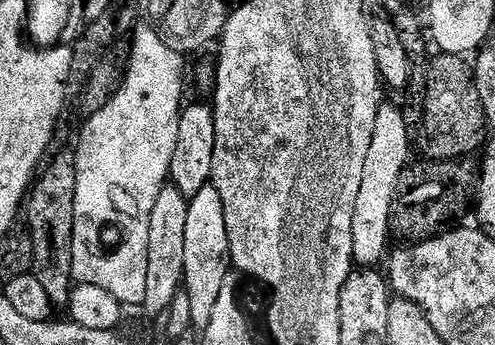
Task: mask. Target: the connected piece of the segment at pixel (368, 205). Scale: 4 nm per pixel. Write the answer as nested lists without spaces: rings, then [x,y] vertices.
[[[388,102],[381,103],[378,110],[378,118],[374,118],[374,138],[370,138],[370,150],[366,153],[366,167],[362,169],[362,187],[358,189],[358,202],[354,202],[354,222],[352,223],[352,233],[354,234],[354,254],[352,255],[353,261],[360,266],[376,266],[379,265],[379,260],[385,259],[386,251],[384,250],[388,246],[388,240],[390,241],[390,225],[392,222],[392,203],[394,202],[394,194],[398,190],[400,181],[405,179],[406,169],[409,167],[410,159],[408,160],[408,131],[410,131],[410,125],[408,123],[407,115],[403,111],[400,112],[394,105],[388,104]]]

